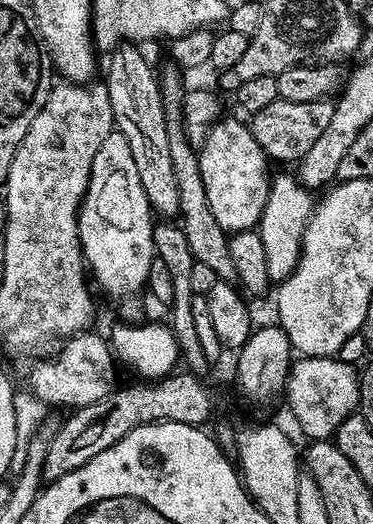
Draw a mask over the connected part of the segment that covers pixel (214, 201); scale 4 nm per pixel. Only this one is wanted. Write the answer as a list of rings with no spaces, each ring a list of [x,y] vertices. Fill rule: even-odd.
[[[229,115],[223,116],[210,128],[210,134],[198,149],[198,158],[200,175],[204,175],[208,207],[212,207],[216,223],[220,223],[220,227],[228,235],[255,228],[262,220],[268,203],[272,165],[260,143],[256,143],[249,124]]]

